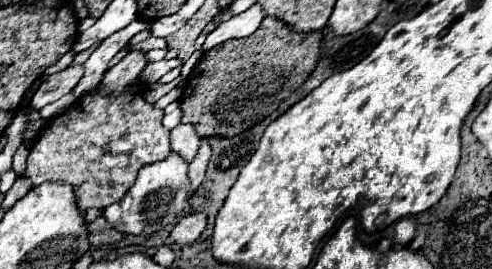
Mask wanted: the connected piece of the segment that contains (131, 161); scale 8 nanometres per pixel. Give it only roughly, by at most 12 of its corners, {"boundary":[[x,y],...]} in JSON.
{"boundary":[[145,53],[47,123],[25,177],[105,209],[169,155]]}

